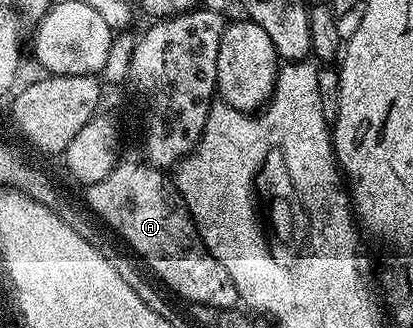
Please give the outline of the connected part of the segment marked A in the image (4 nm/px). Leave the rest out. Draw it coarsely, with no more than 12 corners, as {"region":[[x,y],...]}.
{"region":[[119,162],[84,189],[175,295],[236,309],[174,177]]}

